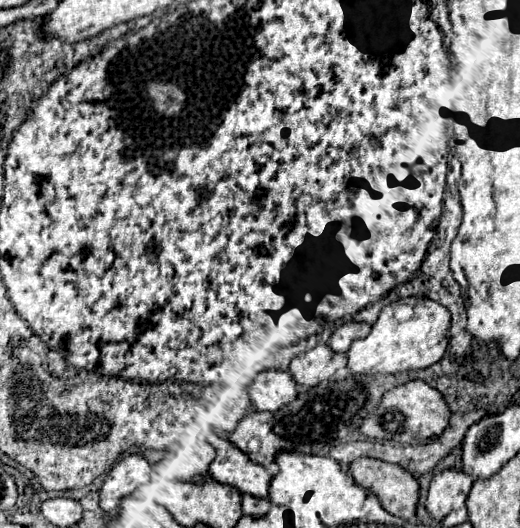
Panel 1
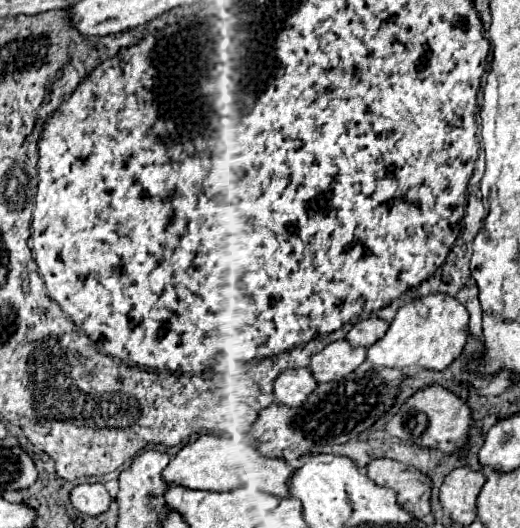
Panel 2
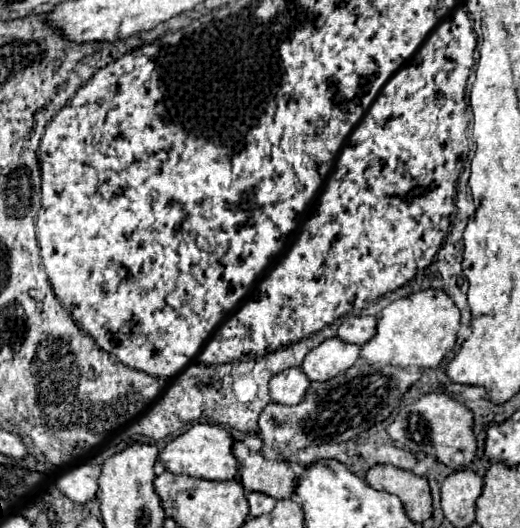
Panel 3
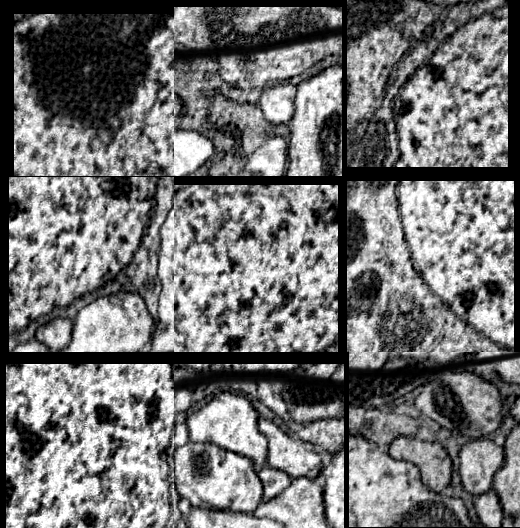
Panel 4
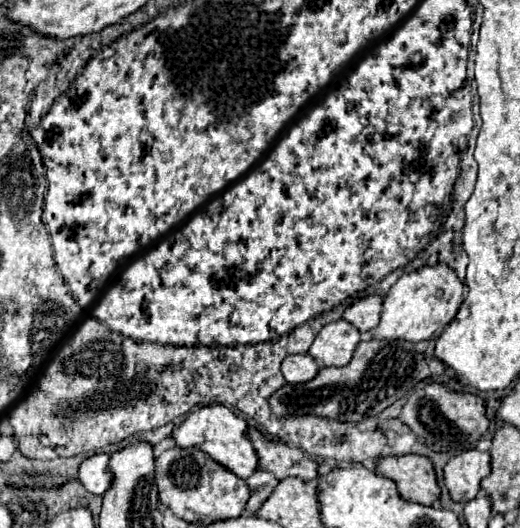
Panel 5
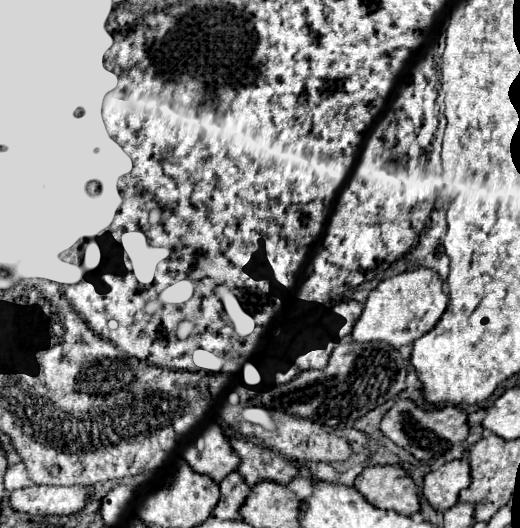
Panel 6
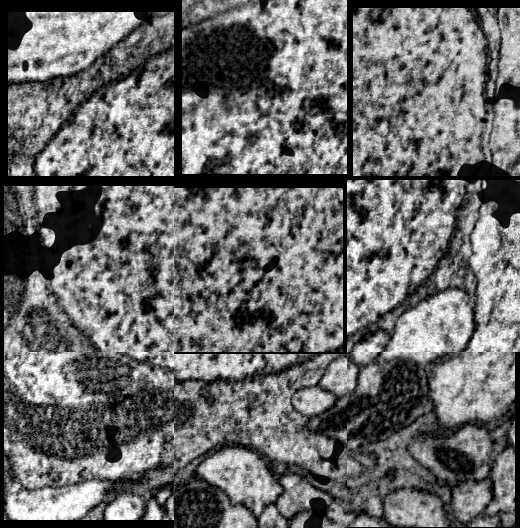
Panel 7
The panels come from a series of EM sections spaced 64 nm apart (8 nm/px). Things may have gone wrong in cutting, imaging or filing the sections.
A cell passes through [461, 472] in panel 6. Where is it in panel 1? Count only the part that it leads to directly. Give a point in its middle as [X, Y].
[446, 502]

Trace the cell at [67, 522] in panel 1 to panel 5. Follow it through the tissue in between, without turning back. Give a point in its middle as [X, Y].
[94, 475]

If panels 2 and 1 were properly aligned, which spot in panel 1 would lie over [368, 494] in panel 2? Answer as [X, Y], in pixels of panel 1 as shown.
[357, 498]

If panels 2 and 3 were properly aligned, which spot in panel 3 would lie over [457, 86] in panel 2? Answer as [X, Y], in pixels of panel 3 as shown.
[448, 83]

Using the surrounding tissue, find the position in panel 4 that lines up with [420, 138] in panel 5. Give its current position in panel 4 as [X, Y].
[119, 521]

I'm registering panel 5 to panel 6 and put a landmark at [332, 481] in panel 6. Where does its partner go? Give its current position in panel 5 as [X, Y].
[358, 476]

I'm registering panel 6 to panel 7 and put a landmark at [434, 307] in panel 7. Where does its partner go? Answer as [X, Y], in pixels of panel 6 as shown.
[408, 281]

